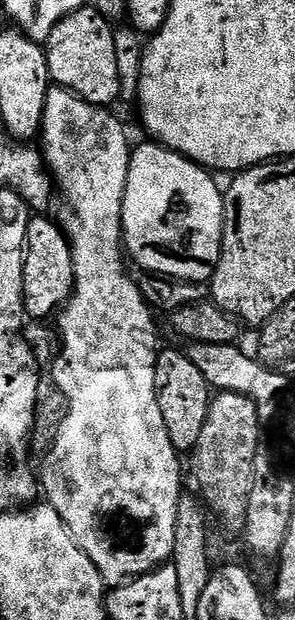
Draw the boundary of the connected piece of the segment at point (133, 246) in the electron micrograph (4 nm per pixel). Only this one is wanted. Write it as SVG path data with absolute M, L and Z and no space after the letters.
M148 143L132 150L129 155L129 170L127 171L127 187L125 188L125 198L123 199L123 215L121 216L121 228L123 230L123 245L128 256L133 257L142 265L142 270L156 273L162 277L172 277L178 281L204 281L212 282L213 272L219 263L221 254L221 244L223 243L223 227L225 226L225 194L222 186L217 186L213 182L214 174L208 169L202 169L200 165L189 160L181 153L176 153L174 149L167 149L160 143Z

